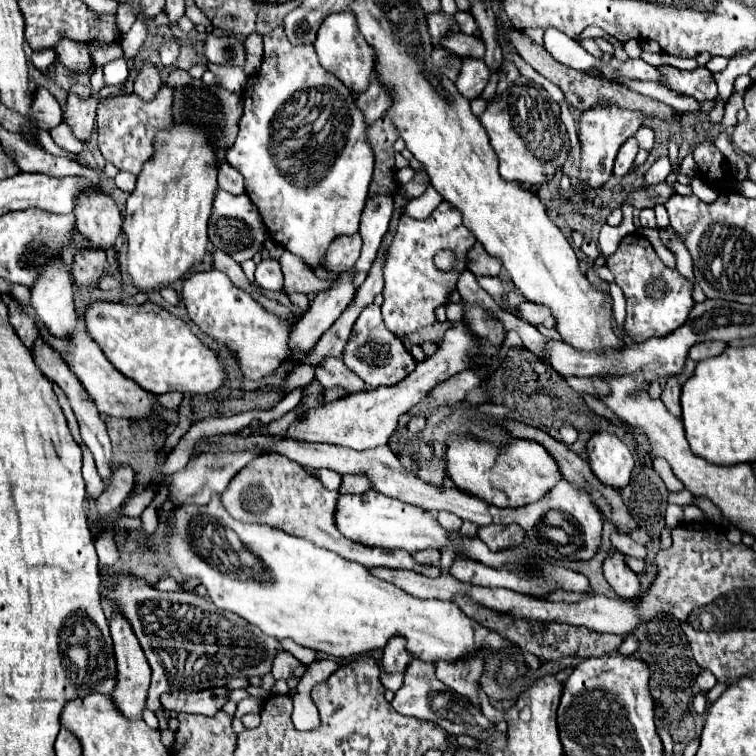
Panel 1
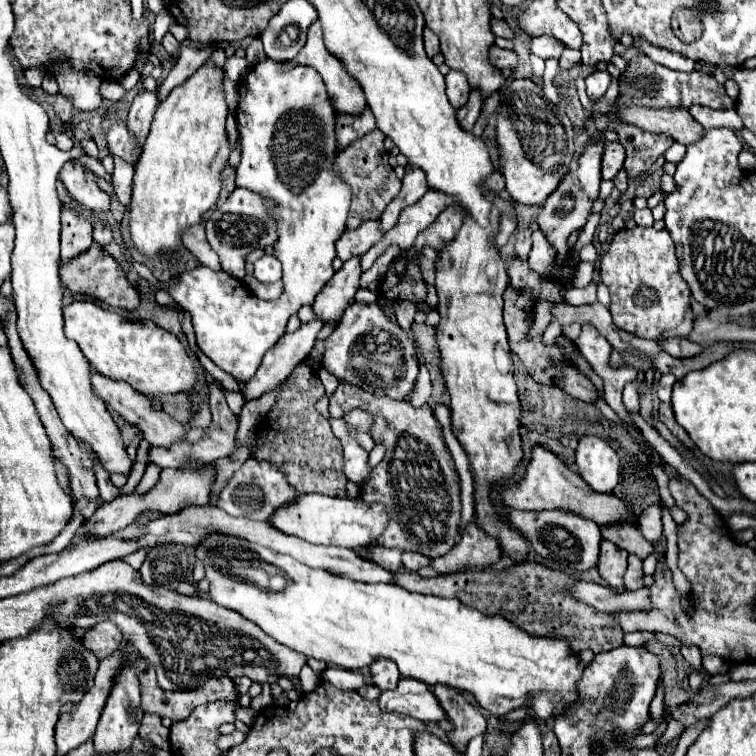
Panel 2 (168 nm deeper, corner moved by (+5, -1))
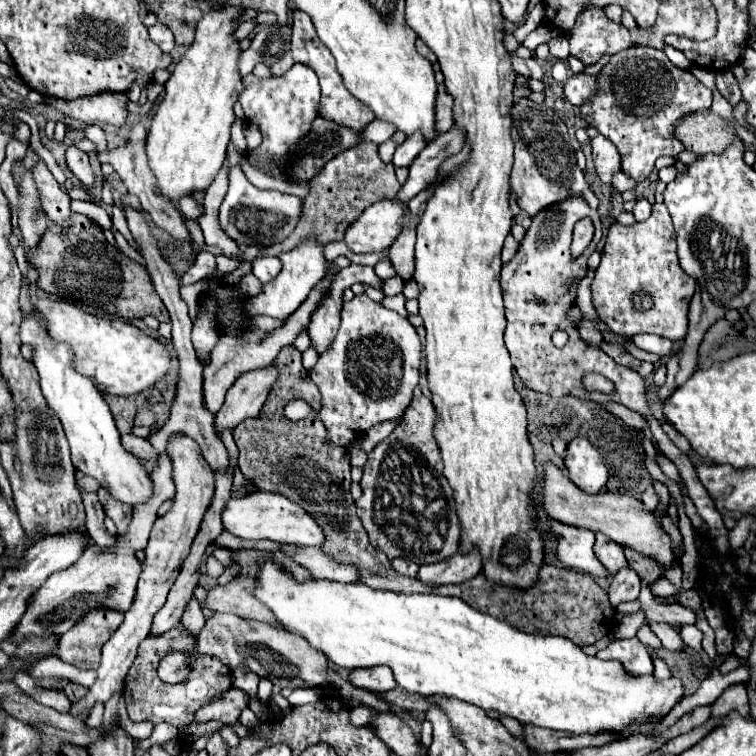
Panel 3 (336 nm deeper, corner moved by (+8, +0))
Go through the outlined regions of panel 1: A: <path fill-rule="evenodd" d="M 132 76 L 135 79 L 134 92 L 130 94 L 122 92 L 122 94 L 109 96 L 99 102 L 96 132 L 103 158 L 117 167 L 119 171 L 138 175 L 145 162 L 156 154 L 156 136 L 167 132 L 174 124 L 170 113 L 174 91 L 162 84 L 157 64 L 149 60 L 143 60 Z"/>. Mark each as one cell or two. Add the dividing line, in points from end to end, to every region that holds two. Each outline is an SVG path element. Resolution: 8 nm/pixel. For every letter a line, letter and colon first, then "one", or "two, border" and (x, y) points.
A: two, border (162, 84), (151, 98), (142, 98), (134, 93)

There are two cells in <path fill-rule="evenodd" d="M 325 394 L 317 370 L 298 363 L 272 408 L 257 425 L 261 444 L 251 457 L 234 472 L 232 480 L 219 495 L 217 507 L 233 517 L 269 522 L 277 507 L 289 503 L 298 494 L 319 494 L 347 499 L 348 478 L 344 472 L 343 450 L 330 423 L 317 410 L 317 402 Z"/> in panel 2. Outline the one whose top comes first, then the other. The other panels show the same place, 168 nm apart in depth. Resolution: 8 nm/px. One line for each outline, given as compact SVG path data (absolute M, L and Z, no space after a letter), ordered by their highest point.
M298 363L272 408L257 425L261 444L253 449L251 456L256 461L272 463L287 479L289 487L299 494L319 494L347 499L348 478L344 472L343 450L340 440L334 436L330 423L317 410L317 402L325 394L324 384L317 370L305 363Z
M251 456L242 467L234 472L232 480L219 495L217 507L233 517L244 517L261 522L269 522L277 507L289 503L298 496L296 489L289 487L287 479L272 463L256 461Z

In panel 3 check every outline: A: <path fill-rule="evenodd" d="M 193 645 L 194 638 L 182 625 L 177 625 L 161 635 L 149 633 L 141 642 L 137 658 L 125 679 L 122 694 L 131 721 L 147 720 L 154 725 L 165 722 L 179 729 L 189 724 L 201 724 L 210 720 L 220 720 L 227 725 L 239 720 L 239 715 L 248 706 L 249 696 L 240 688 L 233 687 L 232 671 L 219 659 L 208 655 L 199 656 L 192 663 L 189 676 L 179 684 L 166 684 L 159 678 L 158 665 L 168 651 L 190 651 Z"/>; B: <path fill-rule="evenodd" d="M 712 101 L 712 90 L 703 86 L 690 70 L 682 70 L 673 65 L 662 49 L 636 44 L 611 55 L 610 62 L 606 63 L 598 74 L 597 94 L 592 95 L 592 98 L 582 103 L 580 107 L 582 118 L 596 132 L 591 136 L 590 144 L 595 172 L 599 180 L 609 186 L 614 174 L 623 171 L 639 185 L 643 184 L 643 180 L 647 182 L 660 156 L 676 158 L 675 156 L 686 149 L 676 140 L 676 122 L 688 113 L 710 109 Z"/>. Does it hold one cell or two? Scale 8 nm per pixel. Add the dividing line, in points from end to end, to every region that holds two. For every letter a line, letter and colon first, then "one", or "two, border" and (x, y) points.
A: two, border (232, 687), (202, 705), (195, 712), (191, 723)
B: two, border (596, 133), (604, 135), (616, 147), (620, 157), (621, 170)

